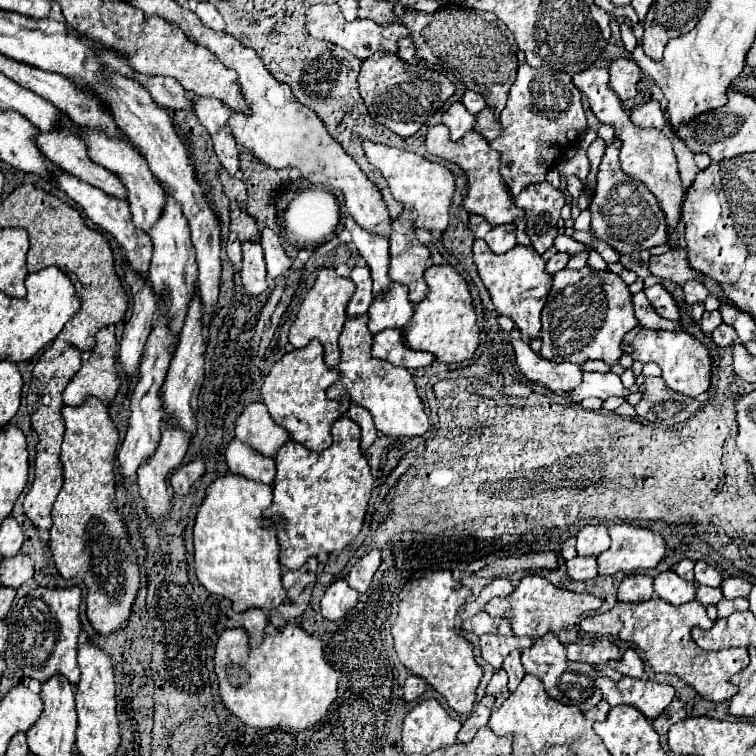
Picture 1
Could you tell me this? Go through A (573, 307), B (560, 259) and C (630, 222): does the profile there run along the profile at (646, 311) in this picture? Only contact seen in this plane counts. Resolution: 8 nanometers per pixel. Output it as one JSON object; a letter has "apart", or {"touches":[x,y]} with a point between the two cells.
{"A":{"touches":[634,309]},"B":"apart","C":"apart"}

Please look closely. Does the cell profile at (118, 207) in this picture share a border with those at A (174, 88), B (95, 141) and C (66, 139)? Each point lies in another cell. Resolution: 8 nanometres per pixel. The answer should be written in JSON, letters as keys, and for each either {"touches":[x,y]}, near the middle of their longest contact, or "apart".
{"A":"apart","B":{"touches":[133,220]},"C":{"touches":[91,185]}}

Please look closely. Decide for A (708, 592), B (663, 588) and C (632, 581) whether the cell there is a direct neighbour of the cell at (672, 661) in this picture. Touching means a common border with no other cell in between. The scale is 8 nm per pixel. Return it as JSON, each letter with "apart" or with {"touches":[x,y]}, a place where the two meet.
{"A":{"touches":[699,601]},"B":{"touches":[672,603]},"C":{"touches":[636,601]}}

